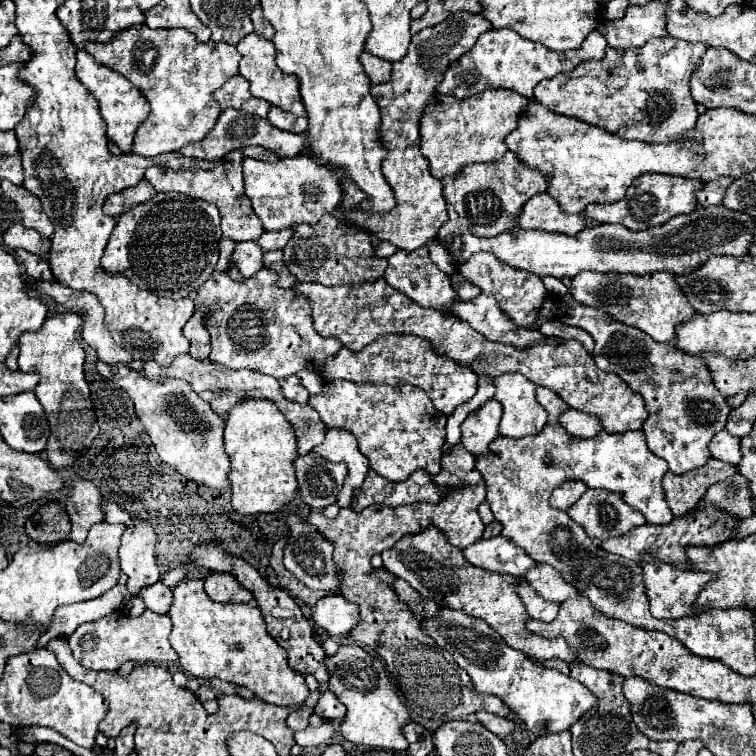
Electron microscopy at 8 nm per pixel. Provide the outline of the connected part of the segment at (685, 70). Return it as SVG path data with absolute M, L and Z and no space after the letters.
M674 37L650 39L640 49L618 51L618 49L608 47L604 59L580 63L578 67L574 67L572 73L562 73L562 75L556 75L554 79L546 79L546 81L538 83L538 87L534 89L534 99L554 113L560 113L566 117L576 117L580 121L606 129L608 133L614 133L622 139L668 143L670 139L678 139L682 133L694 129L694 125L696 125L698 111L696 111L696 103L690 95L690 75L696 69L698 61L706 49L708 49L708 43L694 45L688 41L674 39Z

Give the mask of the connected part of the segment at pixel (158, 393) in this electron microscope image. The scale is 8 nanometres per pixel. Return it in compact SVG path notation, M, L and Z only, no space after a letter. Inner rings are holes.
M98 361L98 369L102 377L112 379L118 387L122 387L130 399L134 401L136 415L146 427L152 443L158 447L158 455L174 465L184 477L202 483L212 489L226 489L230 487L228 473L230 473L230 457L224 451L222 431L224 431L224 417L212 411L212 407L200 397L194 395L190 383L174 377L166 377L160 381L148 379L144 373L132 371L126 365L106 365Z

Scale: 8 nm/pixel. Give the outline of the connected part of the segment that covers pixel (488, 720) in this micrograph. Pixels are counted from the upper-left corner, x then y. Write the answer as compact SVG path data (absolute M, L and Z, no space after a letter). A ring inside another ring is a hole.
M478 711L476 713L476 719L486 727L490 729L492 733L496 733L498 737L506 737L512 733L514 729L514 721L508 719L508 717L498 717L498 715L490 715L488 711Z

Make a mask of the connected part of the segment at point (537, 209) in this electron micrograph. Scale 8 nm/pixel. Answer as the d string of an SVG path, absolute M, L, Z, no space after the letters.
M548 193L534 195L522 209L518 225L522 229L540 229L540 231L558 231L564 235L576 235L586 229L586 219L582 213L566 215L558 201Z

